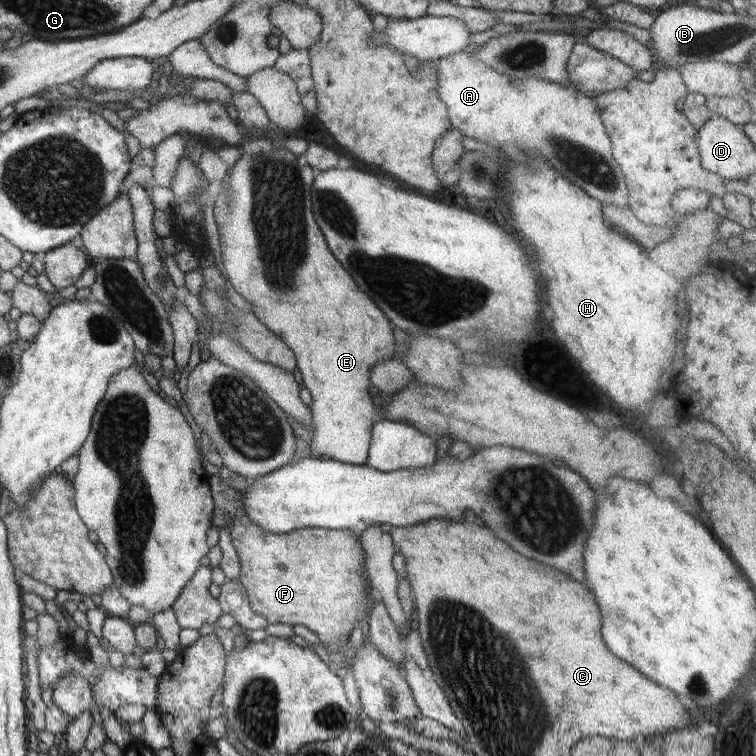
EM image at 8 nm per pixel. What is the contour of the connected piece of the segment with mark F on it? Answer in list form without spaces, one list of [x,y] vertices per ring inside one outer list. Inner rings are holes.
[[[210,470],[208,484],[214,504],[210,524],[219,532],[229,527],[231,542],[235,552],[238,553],[241,567],[237,582],[243,585],[251,610],[265,618],[269,625],[276,623],[291,625],[291,627],[303,625],[317,634],[320,644],[325,649],[331,650],[332,657],[339,659],[344,653],[348,653],[349,640],[358,631],[359,623],[367,618],[374,604],[374,593],[370,582],[368,580],[365,584],[359,572],[366,563],[366,554],[356,534],[348,528],[343,530],[300,528],[283,534],[264,531],[248,519],[242,505],[244,496],[241,496],[239,491],[226,486],[215,471]],[[342,638],[347,638],[345,646],[338,645]]]

